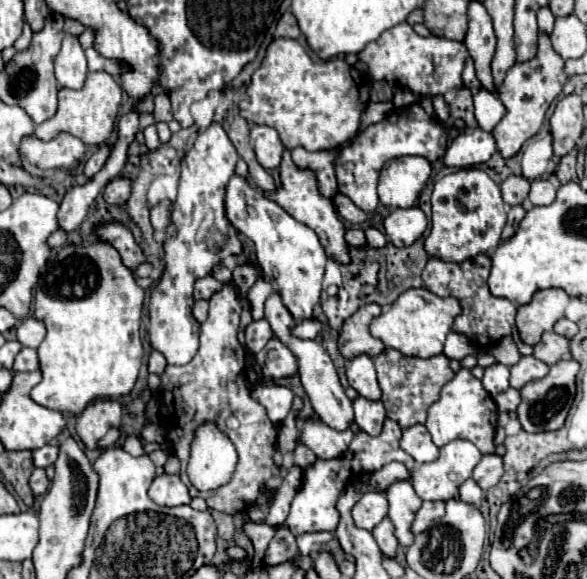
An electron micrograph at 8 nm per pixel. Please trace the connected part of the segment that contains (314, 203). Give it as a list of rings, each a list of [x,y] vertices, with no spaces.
[[[284,150],[284,156],[282,156],[280,180],[282,180],[282,184],[276,188],[274,194],[268,194],[268,198],[276,200],[292,218],[296,218],[298,222],[312,228],[318,234],[318,238],[320,238],[320,242],[330,258],[334,258],[340,264],[348,264],[350,254],[348,254],[348,244],[344,240],[344,226],[334,210],[334,204],[320,196],[318,182],[316,182],[316,176],[312,170],[300,170],[294,166],[294,162],[290,158],[290,150]]]

